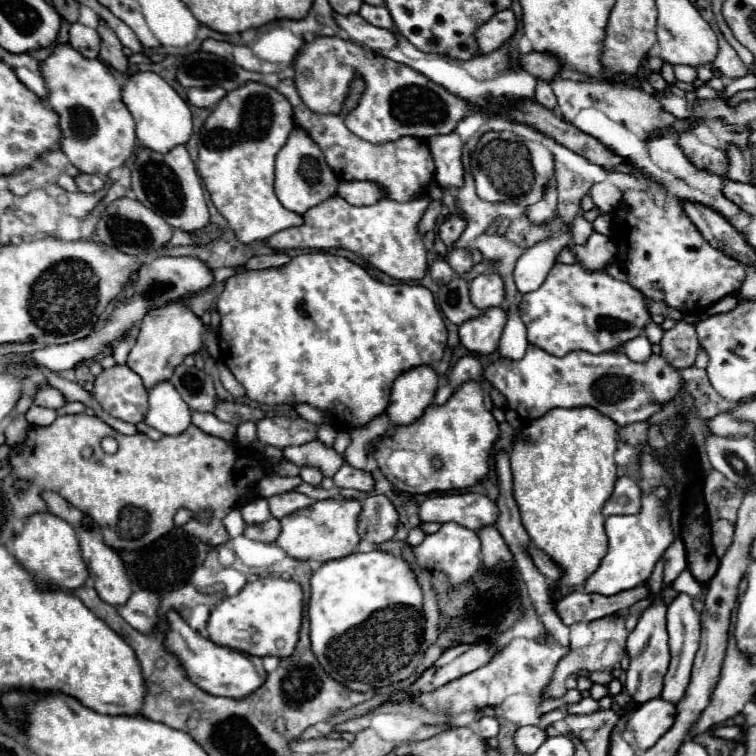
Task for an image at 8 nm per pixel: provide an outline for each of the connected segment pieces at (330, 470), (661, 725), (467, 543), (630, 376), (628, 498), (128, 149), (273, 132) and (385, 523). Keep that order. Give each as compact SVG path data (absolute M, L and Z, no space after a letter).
M312 440L312 442L302 444L302 446L284 448L282 454L288 462L294 462L300 468L302 466L314 466L324 476L334 476L340 470L340 466L344 464L344 458L340 454L336 454L334 448L328 448L318 440Z
M654 698L634 710L634 716L628 720L628 728L634 732L636 744L640 750L648 750L658 742L660 736L664 736L670 726L674 724L674 714L676 706L662 700Z
M446 522L440 526L440 530L436 534L430 534L424 538L424 542L420 546L414 548L416 552L416 560L422 568L426 570L442 570L450 576L452 586L462 586L464 582L468 582L482 566L480 562L480 538L474 530L458 526L456 522Z
M528 346L524 358L508 360L500 356L484 368L484 376L506 398L506 406L528 420L552 408L592 406L618 426L628 426L648 420L682 390L680 370L670 366L664 356L652 354L646 362L630 362L620 350L610 350L606 354L574 350L558 358L546 354L546 350L538 346Z
M622 476L616 480L614 492L604 504L604 516L636 514L640 510L640 498L642 498L642 492L638 484L630 476Z
M56 44L52 54L44 62L40 62L40 74L48 88L46 102L60 116L60 132L62 132L60 150L68 156L68 160L80 172L100 174L100 176L106 176L112 168L122 166L128 160L128 156L134 152L136 134L134 134L134 120L120 98L122 86L118 84L108 64L104 64L98 58L94 60L82 58L82 54L78 54L78 50L74 50L70 44Z
M246 82L238 90L228 92L222 102L210 112L208 120L200 130L200 154L198 154L198 174L202 176L210 198L218 212L228 220L228 226L236 234L236 240L242 244L252 244L264 240L274 232L280 232L290 226L302 224L302 218L286 210L274 194L274 160L278 150L286 144L294 128L292 104L276 88L260 82Z
M368 496L364 500L364 510L360 514L358 532L362 540L382 544L392 540L398 526L398 512L386 496Z

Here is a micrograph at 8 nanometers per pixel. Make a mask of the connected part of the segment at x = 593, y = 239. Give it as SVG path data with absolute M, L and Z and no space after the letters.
M592 232L584 246L570 244L570 248L576 252L580 264L588 270L604 270L604 266L616 262L614 256L618 252L616 244L608 236L602 236L598 232Z

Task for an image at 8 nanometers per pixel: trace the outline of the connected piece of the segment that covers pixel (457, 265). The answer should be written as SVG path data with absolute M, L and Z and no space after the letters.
M454 248L454 250L448 254L446 262L448 262L448 264L454 268L454 272L458 272L458 274L464 274L464 272L472 270L472 266L474 266L472 254L470 254L466 248Z

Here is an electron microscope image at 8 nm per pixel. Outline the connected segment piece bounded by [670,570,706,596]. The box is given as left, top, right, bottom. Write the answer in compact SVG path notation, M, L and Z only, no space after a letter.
M684 570L670 586L672 586L676 592L684 592L684 594L688 594L688 596L698 596L698 594L704 594L704 592L706 592L706 586L700 584L700 582L696 582L694 576L692 576L688 570Z

